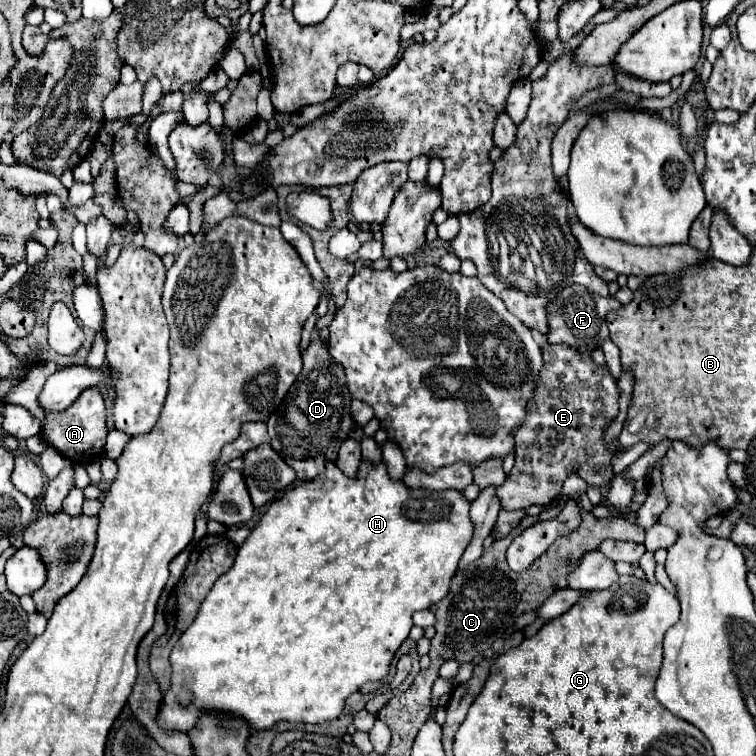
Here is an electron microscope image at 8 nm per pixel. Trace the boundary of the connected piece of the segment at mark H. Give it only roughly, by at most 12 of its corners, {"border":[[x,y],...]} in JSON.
{"border":[[334,463],[170,653],[158,727],[336,719],[448,593],[470,503]]}

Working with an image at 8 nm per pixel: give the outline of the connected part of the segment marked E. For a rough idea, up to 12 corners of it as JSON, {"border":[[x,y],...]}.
{"border":[[544,345],[496,489],[504,511],[548,505],[568,471],[614,479],[602,431],[618,385],[588,353]]}

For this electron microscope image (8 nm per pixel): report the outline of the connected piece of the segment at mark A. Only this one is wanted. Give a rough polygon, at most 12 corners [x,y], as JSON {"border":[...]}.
{"border":[[98,387],[46,413],[44,439],[76,465],[104,453]]}

